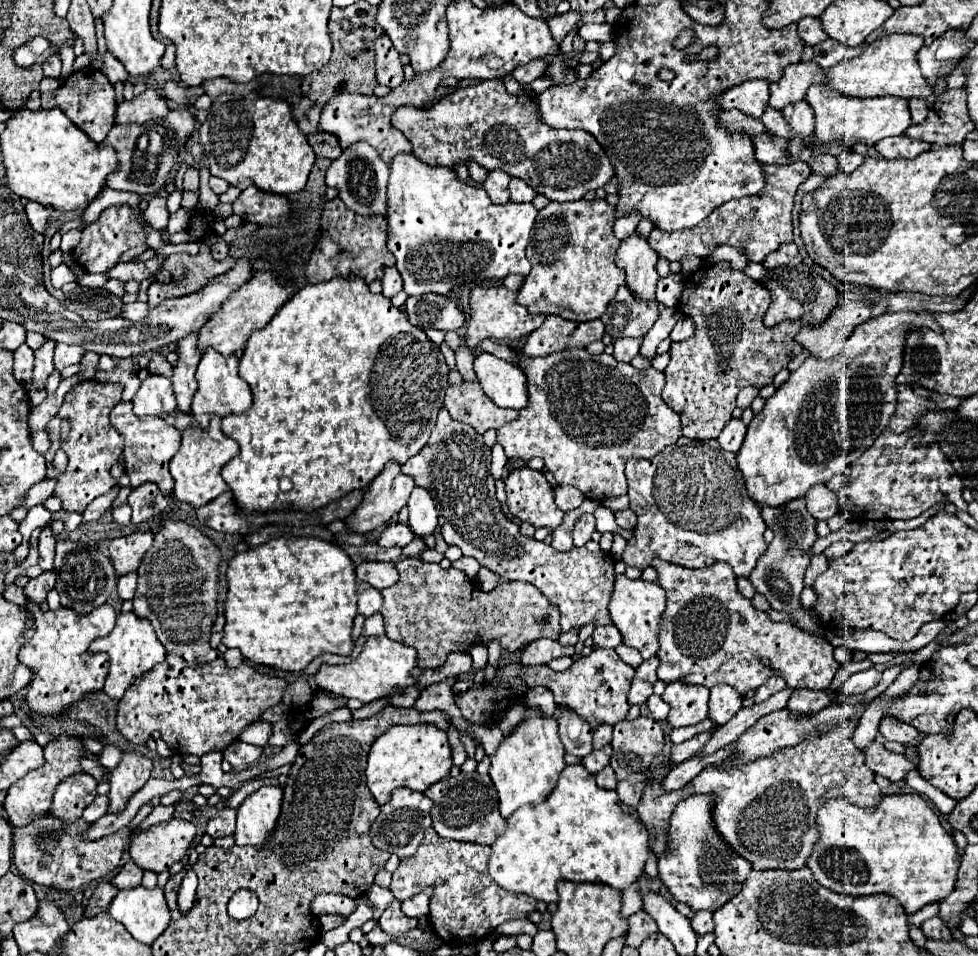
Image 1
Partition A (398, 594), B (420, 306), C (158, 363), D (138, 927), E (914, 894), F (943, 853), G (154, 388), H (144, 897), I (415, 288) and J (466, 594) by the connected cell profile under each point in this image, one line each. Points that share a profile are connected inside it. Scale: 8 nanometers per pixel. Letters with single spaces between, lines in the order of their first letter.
A J
B
C
D H
E F
G
I

